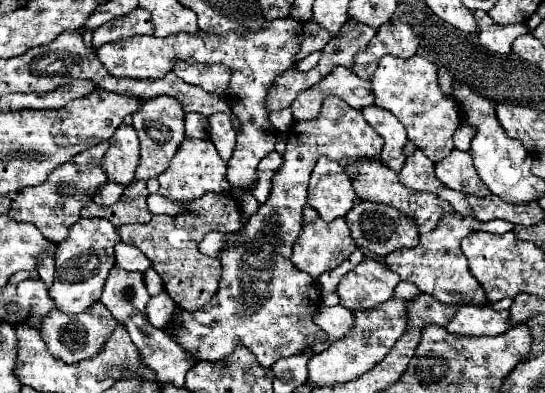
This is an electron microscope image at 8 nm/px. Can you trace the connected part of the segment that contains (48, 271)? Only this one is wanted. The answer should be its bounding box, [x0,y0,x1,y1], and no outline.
[37,255,55,287]

